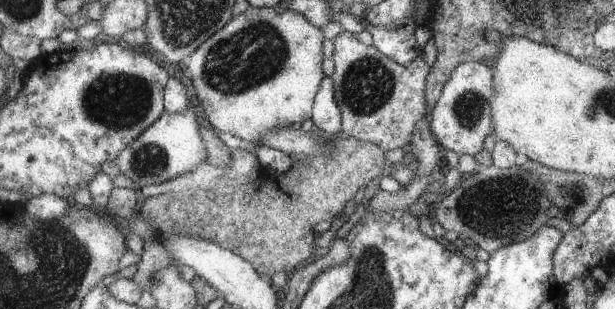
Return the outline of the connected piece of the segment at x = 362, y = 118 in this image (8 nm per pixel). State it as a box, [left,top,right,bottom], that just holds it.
[332,31,432,152]

